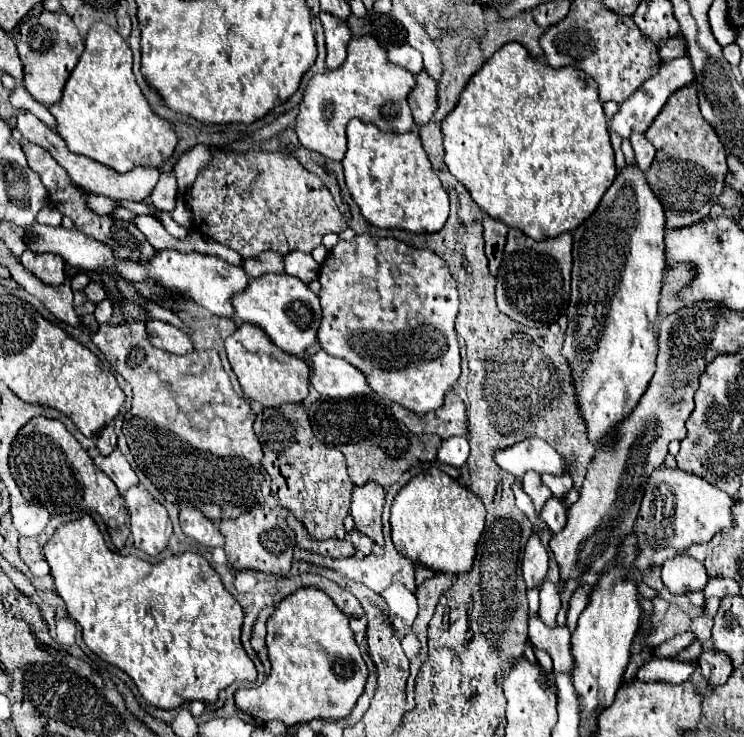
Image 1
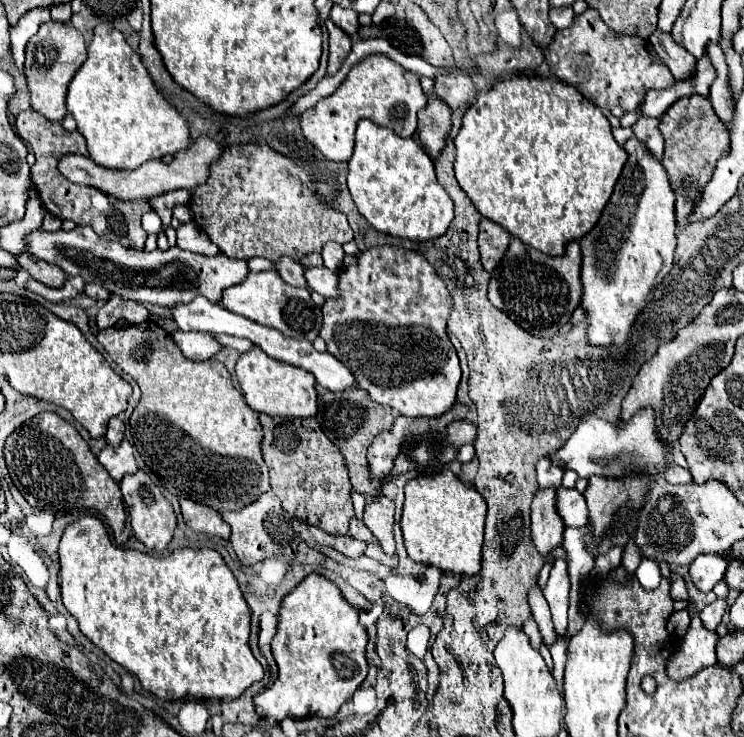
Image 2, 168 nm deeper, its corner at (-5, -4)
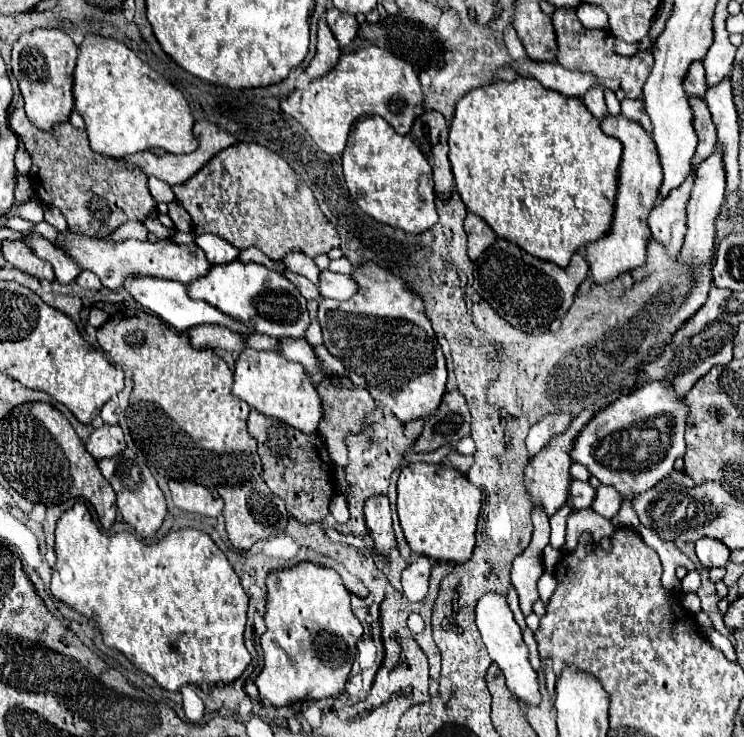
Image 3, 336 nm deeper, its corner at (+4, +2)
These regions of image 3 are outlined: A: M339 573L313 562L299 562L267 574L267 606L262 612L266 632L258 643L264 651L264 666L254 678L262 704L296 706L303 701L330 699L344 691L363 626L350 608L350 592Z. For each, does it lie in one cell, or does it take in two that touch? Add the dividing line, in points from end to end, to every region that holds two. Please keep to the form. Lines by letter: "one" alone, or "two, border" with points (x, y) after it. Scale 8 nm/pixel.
A: one

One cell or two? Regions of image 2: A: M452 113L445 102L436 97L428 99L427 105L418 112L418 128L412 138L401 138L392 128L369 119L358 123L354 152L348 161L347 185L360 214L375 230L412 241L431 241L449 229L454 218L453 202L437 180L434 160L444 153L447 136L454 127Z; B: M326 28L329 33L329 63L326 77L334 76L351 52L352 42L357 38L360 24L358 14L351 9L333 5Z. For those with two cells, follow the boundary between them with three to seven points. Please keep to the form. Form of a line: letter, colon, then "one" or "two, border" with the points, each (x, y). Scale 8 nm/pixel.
A: two, border (415, 137), (423, 149), (433, 161)
B: two, border (329, 19), (342, 29), (354, 38)

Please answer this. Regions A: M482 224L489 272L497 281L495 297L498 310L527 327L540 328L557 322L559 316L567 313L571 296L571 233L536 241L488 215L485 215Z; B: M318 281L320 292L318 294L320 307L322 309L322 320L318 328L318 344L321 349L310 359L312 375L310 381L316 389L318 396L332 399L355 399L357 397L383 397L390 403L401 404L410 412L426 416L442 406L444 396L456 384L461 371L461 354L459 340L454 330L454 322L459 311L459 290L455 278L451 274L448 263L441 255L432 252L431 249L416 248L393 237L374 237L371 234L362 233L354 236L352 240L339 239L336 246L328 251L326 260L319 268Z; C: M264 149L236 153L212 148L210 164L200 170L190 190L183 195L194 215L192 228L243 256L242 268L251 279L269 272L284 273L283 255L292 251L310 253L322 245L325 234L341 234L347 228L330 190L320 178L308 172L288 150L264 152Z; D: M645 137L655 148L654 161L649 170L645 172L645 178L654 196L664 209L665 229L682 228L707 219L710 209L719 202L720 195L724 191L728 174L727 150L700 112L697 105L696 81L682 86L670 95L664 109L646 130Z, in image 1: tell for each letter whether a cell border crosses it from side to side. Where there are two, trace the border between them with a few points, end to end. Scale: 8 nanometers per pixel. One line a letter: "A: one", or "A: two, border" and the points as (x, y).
A: two, border (509, 227), (502, 259), (495, 276)
B: two, border (321, 349), (335, 357), (342, 357), (357, 367), (364, 374), (374, 395)
C: two, border (282, 255), (273, 250), (265, 250), (251, 257), (243, 258)
D: one

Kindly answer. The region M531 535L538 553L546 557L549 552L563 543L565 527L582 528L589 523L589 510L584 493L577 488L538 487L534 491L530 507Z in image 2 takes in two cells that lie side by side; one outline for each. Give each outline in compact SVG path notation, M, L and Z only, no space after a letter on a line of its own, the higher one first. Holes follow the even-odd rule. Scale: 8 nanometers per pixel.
M557 488L556 505L565 527L582 528L589 523L589 510L584 493L577 488Z
M538 487L531 502L531 535L543 557L563 543L565 523L557 510L556 498L556 487Z

